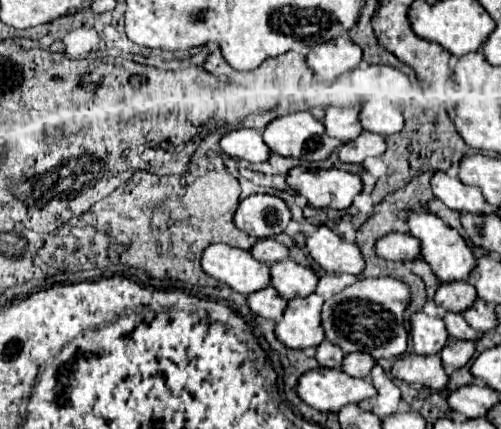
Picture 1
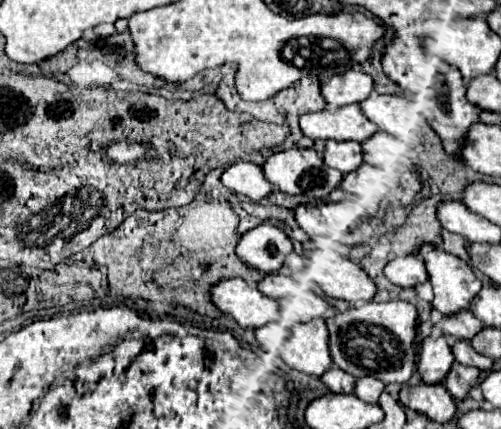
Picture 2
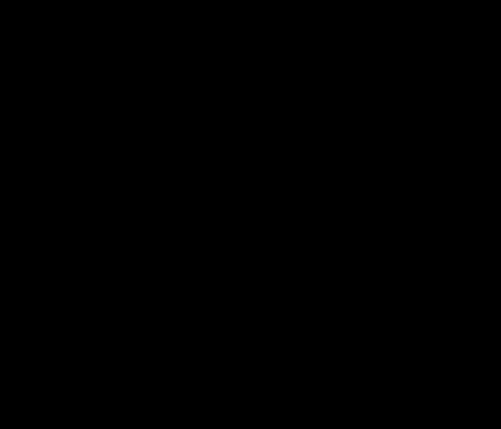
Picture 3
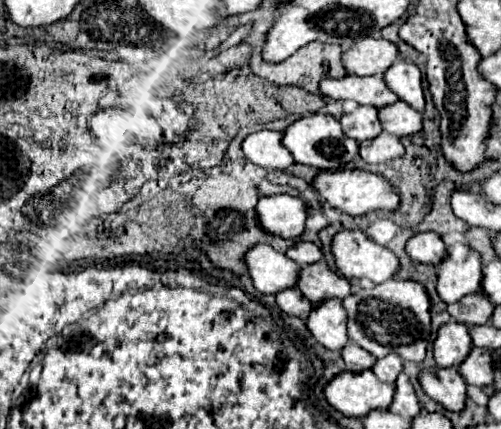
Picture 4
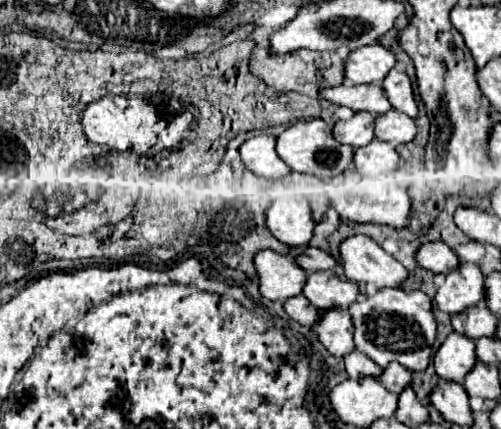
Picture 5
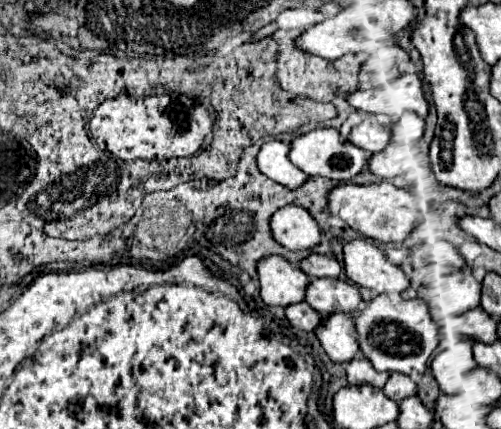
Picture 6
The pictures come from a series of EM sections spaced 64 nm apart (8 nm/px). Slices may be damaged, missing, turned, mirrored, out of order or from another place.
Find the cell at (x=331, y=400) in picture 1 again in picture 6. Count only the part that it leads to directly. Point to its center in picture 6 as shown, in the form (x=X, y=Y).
(x=360, y=409)

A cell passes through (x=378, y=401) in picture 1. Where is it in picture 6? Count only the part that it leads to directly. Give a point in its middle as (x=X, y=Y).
(x=416, y=419)

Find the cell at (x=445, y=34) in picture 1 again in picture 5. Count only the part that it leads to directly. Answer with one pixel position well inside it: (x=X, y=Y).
(x=489, y=32)

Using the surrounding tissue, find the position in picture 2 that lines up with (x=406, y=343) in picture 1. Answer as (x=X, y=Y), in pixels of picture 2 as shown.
(x=407, y=365)

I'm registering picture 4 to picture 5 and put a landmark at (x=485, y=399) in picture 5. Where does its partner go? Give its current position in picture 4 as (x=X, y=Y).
(x=487, y=391)

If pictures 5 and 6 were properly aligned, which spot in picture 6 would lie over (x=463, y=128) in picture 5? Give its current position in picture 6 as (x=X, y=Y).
(x=469, y=124)

